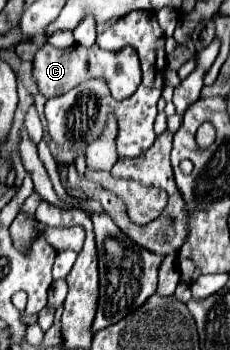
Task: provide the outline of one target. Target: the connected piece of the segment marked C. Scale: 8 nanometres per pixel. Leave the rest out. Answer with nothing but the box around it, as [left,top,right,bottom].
[33,44,141,98]

